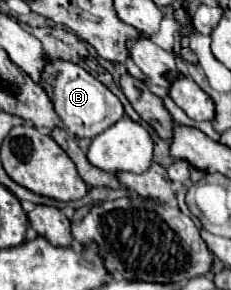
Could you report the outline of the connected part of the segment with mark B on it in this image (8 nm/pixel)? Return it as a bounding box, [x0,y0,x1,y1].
[42,54,124,138]

